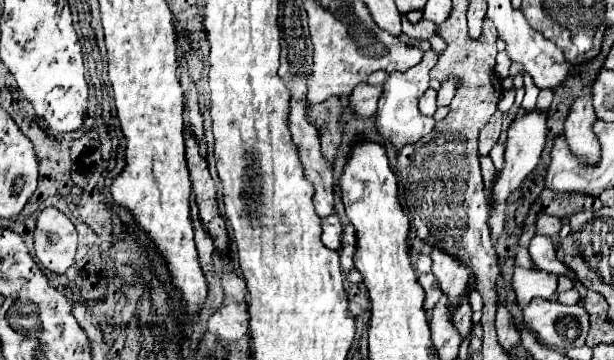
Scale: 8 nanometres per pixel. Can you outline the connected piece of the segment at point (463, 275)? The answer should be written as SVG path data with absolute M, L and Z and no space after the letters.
M432 249L430 257L434 261L432 273L436 275L442 291L448 295L448 299L452 299L450 313L454 313L458 307L458 301L462 299L462 295L466 291L472 271L464 261L460 261L458 257L454 257L442 249Z

